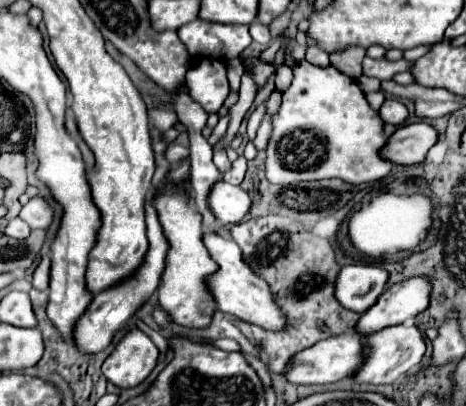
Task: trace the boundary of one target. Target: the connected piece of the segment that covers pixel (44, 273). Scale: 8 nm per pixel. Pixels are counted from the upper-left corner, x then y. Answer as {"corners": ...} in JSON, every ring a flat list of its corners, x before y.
{"corners":[[43,255,37,269,33,271,33,287,35,289,41,289,41,291,47,291,47,285,49,285,49,257]]}

